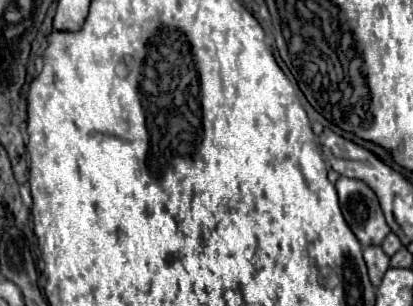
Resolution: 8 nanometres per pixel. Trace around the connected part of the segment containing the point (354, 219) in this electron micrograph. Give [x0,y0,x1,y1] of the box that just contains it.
[335,176,391,246]

